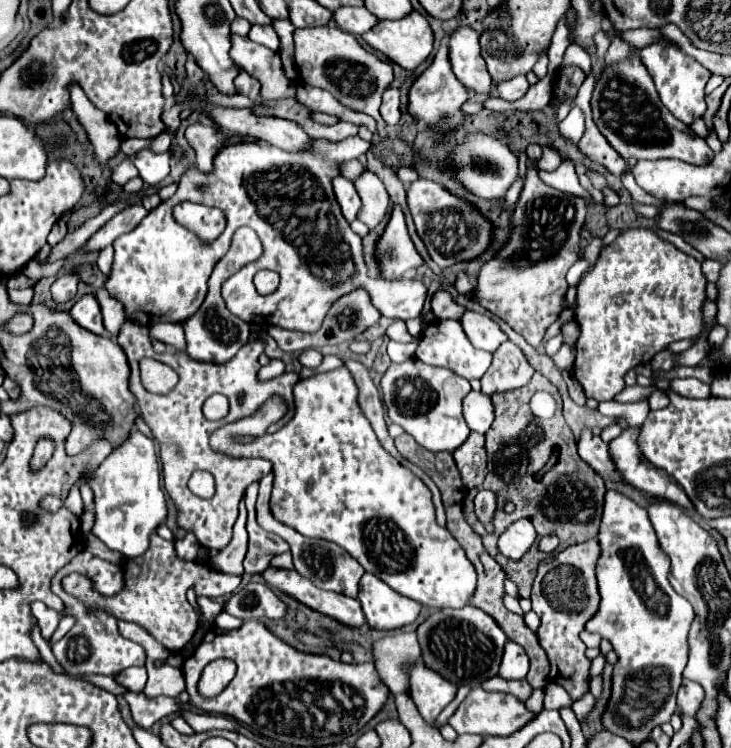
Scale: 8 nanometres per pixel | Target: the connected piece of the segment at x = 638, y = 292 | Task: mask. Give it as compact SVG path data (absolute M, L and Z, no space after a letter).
M627 229L601 251L593 271L577 285L577 325L581 337L575 343L575 377L589 399L611 401L625 387L625 373L639 363L647 363L655 353L673 341L695 339L701 325L701 307L705 301L705 275L701 263L681 253L675 245L659 239L649 229Z

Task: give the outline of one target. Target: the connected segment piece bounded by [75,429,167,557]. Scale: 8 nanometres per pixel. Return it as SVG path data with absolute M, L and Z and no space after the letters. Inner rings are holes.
M133 429L129 437L97 467L93 477L87 482L81 479L75 487L79 489L85 483L93 489L94 494L95 523L91 533L109 549L119 551L125 557L139 557L145 553L149 535L167 517L165 495L159 487L159 461L153 439Z

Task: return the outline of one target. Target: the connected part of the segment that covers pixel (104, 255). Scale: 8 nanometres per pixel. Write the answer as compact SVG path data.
M111 245L105 247L105 249L101 249L101 253L97 257L97 265L103 271L103 275L107 275L109 269L111 269L111 257L113 257L113 247Z

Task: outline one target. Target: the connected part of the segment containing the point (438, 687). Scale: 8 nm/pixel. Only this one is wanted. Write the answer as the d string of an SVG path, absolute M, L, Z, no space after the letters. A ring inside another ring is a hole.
M415 661L409 667L409 693L415 701L421 717L433 725L435 717L455 699L457 687L439 677L433 669L427 669L423 661Z

